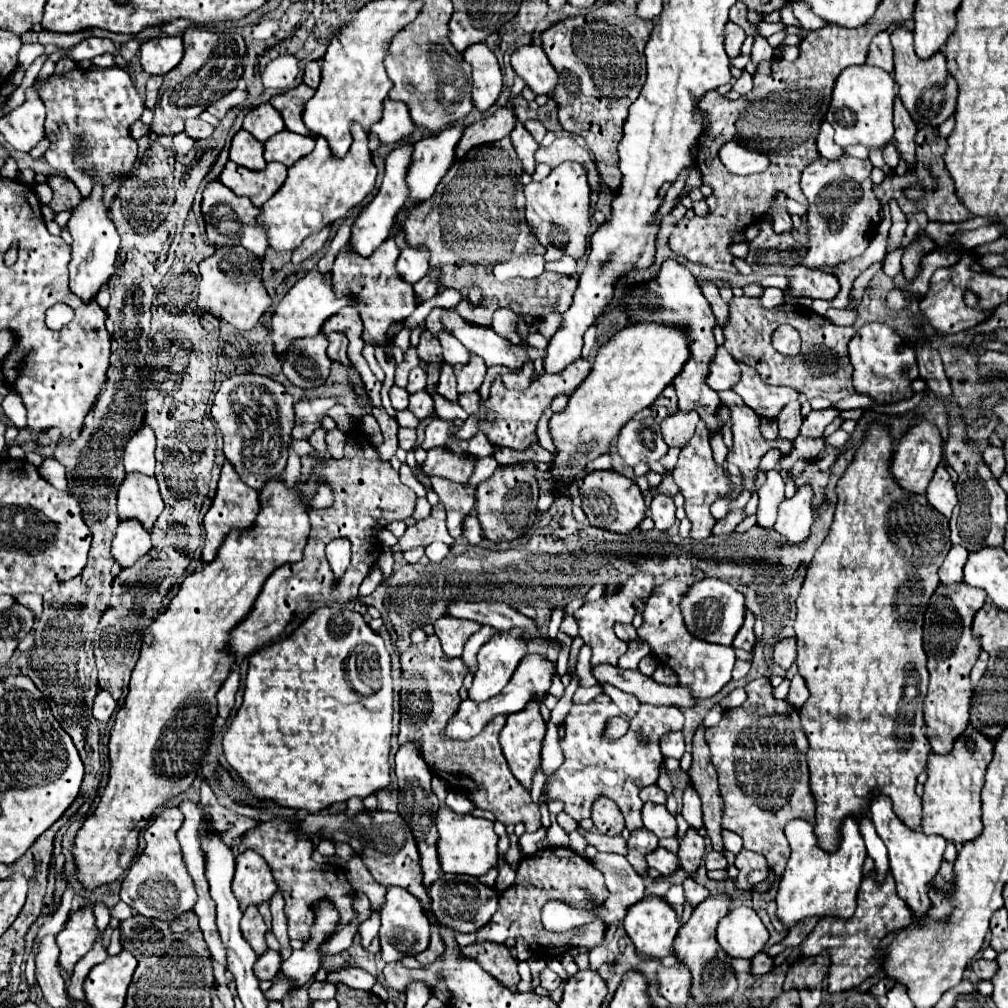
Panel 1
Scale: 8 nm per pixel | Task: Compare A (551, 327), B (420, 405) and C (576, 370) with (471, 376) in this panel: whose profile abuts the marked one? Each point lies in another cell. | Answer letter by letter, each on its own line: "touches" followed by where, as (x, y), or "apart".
A: apart
B: apart
C: touches (468, 393)

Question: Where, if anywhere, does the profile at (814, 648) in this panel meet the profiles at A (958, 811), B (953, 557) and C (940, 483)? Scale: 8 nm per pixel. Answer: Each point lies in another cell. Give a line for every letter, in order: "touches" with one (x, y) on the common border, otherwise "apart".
A: touches (921, 814)
B: touches (942, 564)
C: touches (935, 509)

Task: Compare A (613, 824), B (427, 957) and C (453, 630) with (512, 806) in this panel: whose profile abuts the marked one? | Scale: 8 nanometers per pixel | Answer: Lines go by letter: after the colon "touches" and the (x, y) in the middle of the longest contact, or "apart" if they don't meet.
A: apart
B: apart
C: touches (442, 650)

